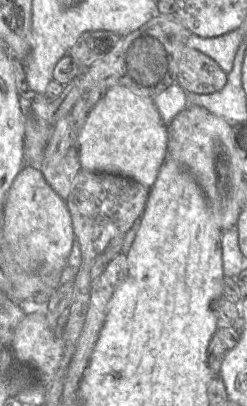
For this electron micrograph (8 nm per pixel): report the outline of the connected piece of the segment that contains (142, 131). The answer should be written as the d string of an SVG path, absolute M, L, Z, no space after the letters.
M124 86L109 88L90 109L78 134L81 170L119 174L151 187L168 156L168 128L153 99L137 95Z

